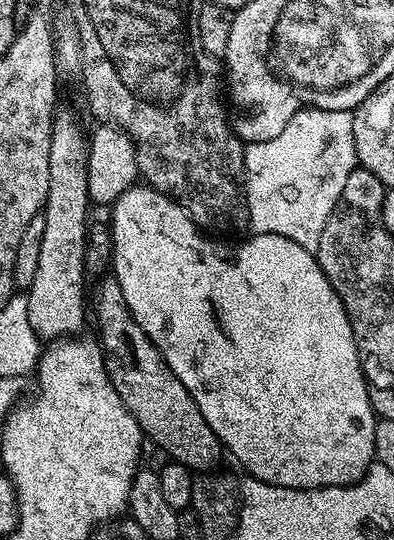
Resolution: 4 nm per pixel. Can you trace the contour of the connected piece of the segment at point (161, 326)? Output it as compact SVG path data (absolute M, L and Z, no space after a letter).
M136 185L130 187L121 198L116 199L111 211L111 224L109 230L111 232L111 258L109 260L110 270L113 277L117 281L117 285L123 294L125 305L129 309L129 313L137 321L137 325L141 325L141 329L149 337L149 341L153 341L153 345L161 353L161 357L169 365L169 369L173 369L173 373L181 381L181 385L185 385L185 389L189 389L189 393L193 397L193 401L197 405L197 409L201 413L201 417L205 417L205 421L209 425L209 429L213 429L213 433L218 437L219 442L223 444L226 454L232 455L241 466L247 470L246 474L253 479L260 479L274 487L292 487L298 491L312 491L315 487L349 487L352 483L358 483L364 475L367 474L375 459L375 446L373 445L373 433L375 432L375 424L377 416L371 407L371 398L367 392L367 379L363 376L363 370L359 364L359 354L357 353L357 345L353 337L353 329L349 325L349 317L343 308L343 302L339 300L339 294L333 289L333 285L329 285L329 281L325 277L325 273L321 269L318 259L312 252L305 250L301 245L297 245L289 237L281 237L280 235L256 235L250 236L248 243L243 243L239 248L226 247L223 243L214 243L211 239L206 239L204 232L196 227L195 222L185 214L183 208L178 207L172 199L167 195L163 195L160 191L146 185Z

